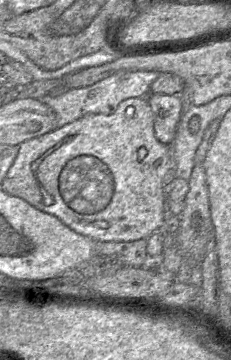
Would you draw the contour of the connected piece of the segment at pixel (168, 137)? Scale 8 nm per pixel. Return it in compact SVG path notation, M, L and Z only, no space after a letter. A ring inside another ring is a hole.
M151 93L146 98L154 114L154 133L156 138L164 145L171 144L182 116L180 95Z

